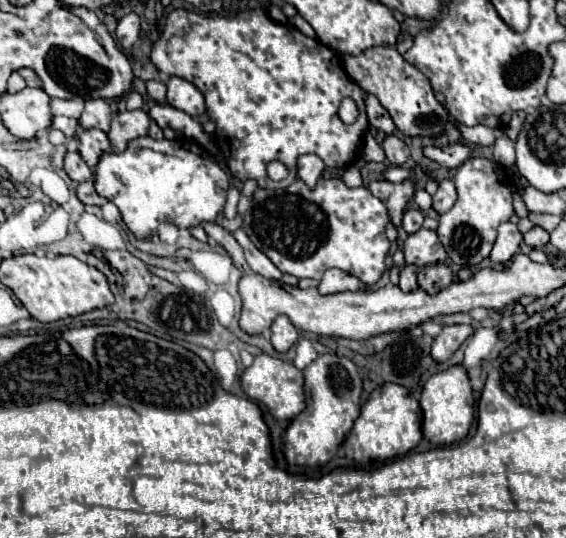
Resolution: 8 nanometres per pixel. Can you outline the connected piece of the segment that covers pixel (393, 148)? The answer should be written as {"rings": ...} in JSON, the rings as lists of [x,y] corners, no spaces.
{"rings":[[[396,134],[386,136],[384,142],[382,142],[382,148],[384,148],[384,154],[386,154],[388,162],[394,164],[394,166],[406,164],[406,160],[408,160],[408,156],[410,156],[408,146],[406,146],[404,140],[400,140]]]}

